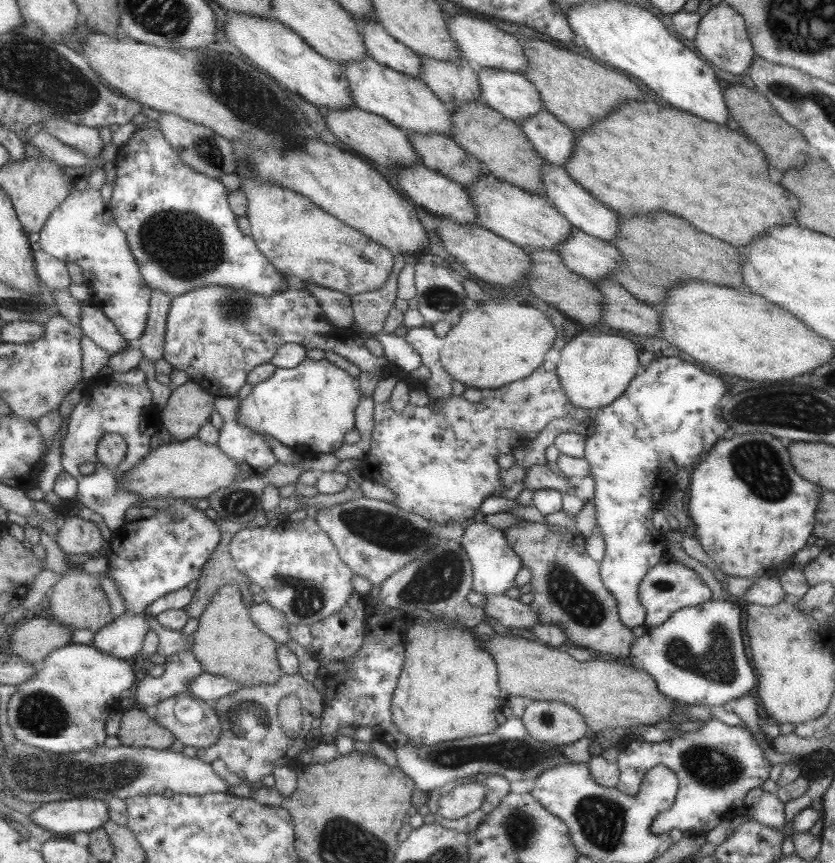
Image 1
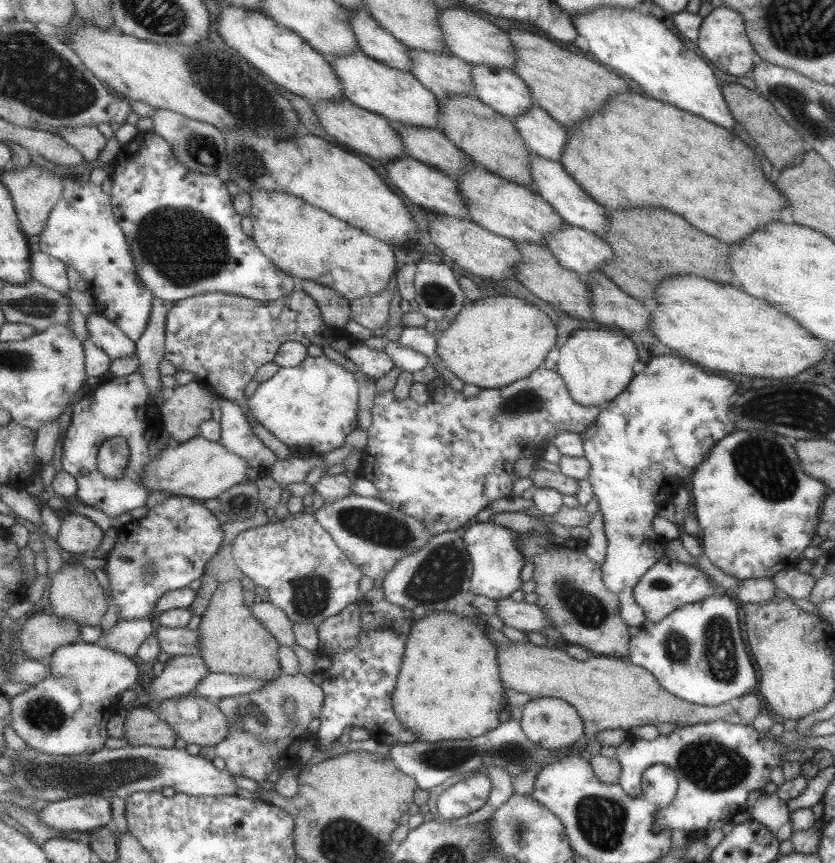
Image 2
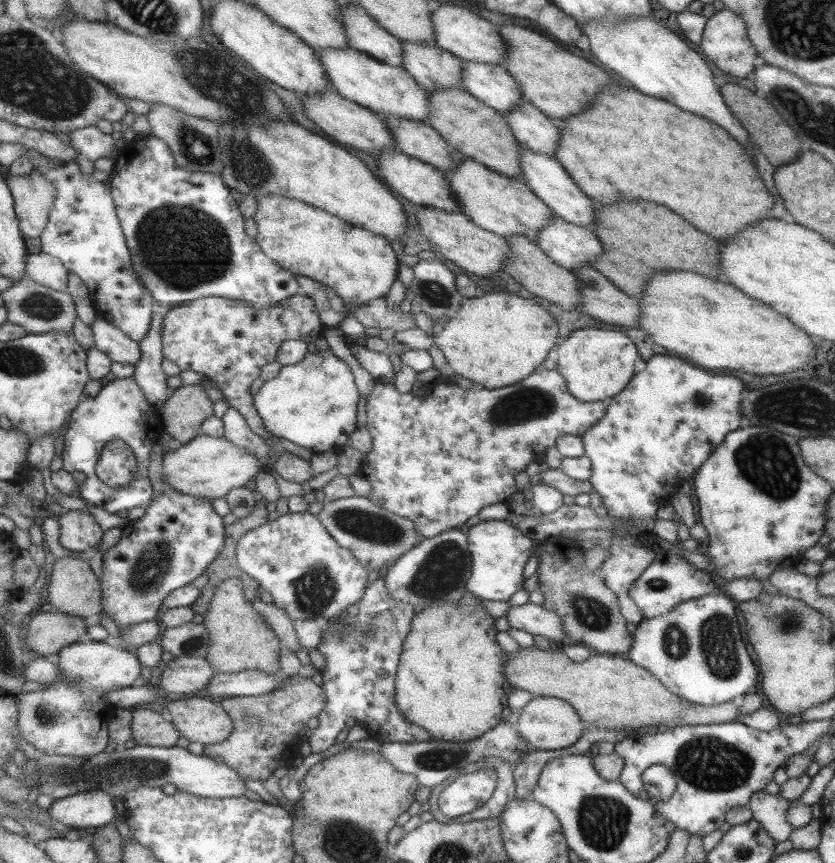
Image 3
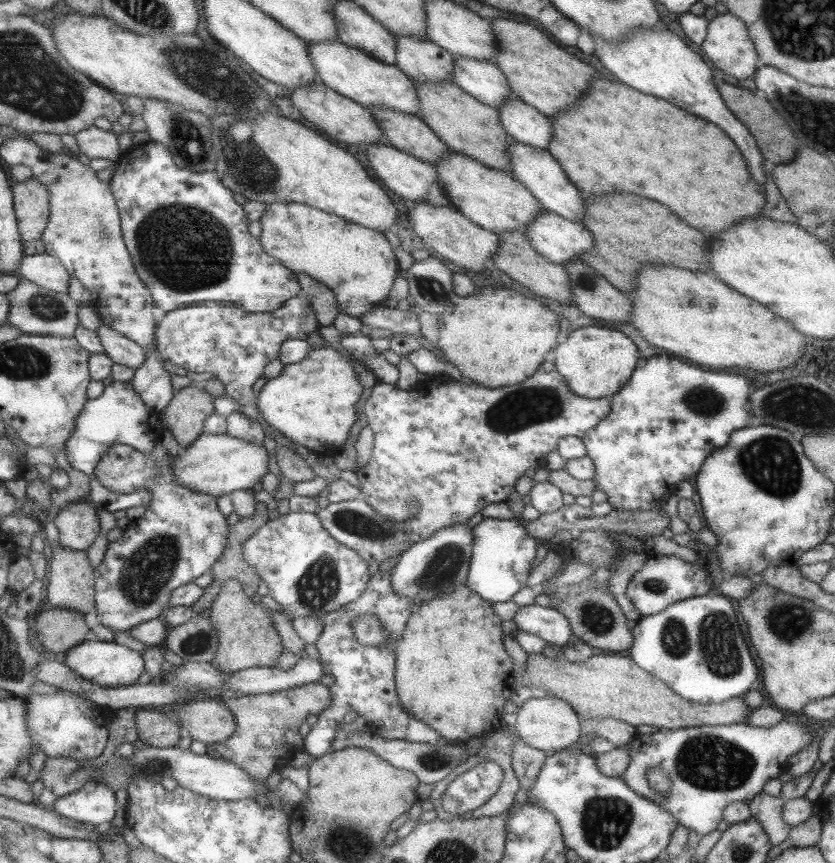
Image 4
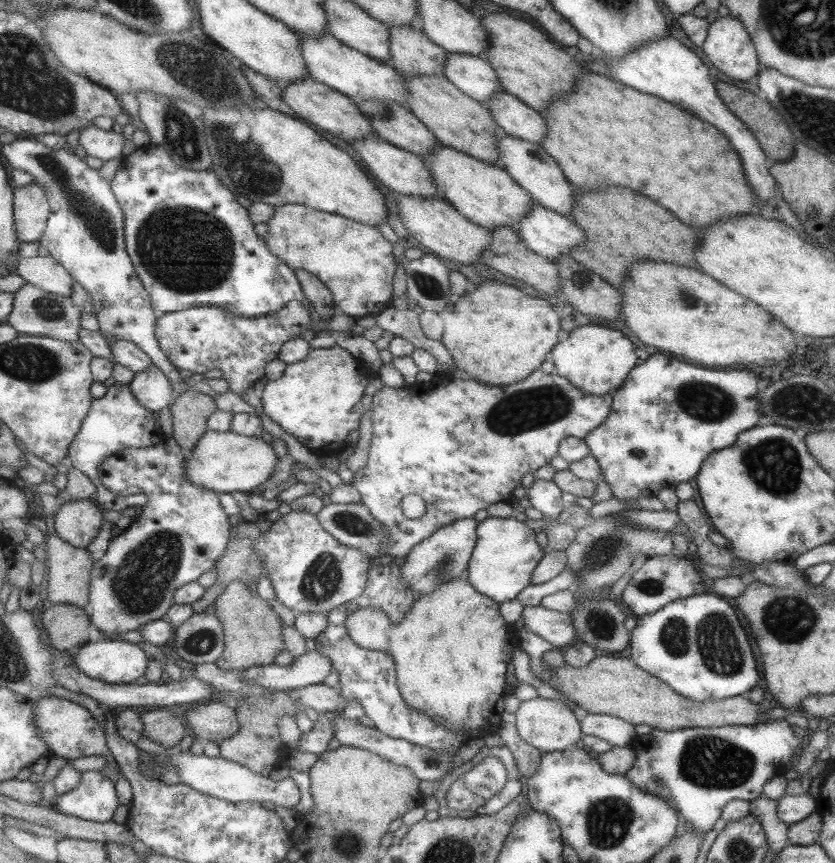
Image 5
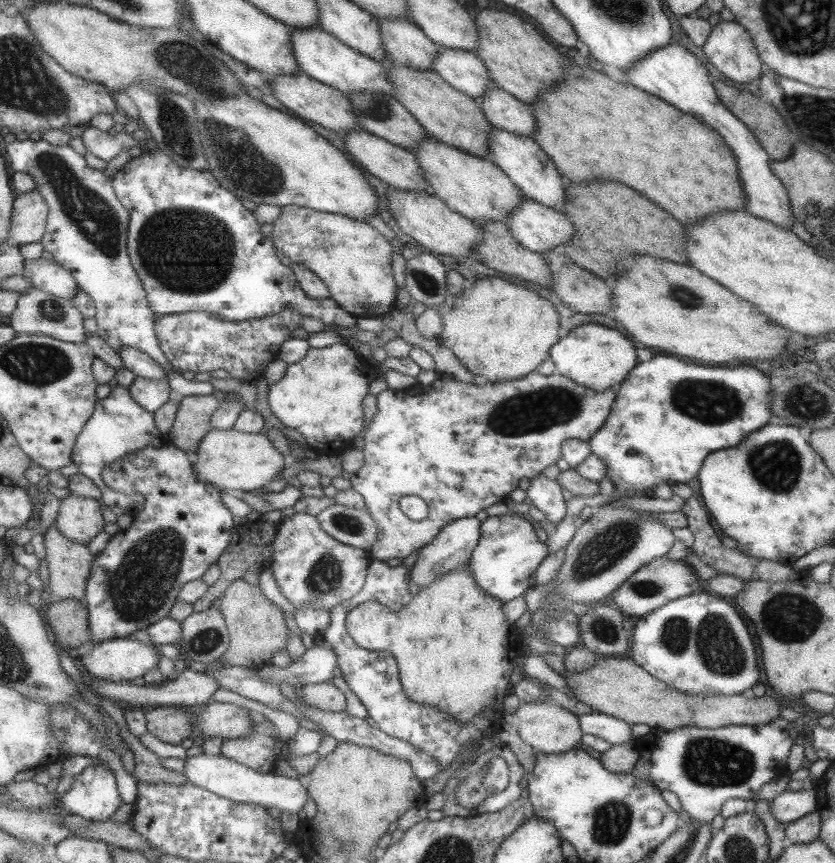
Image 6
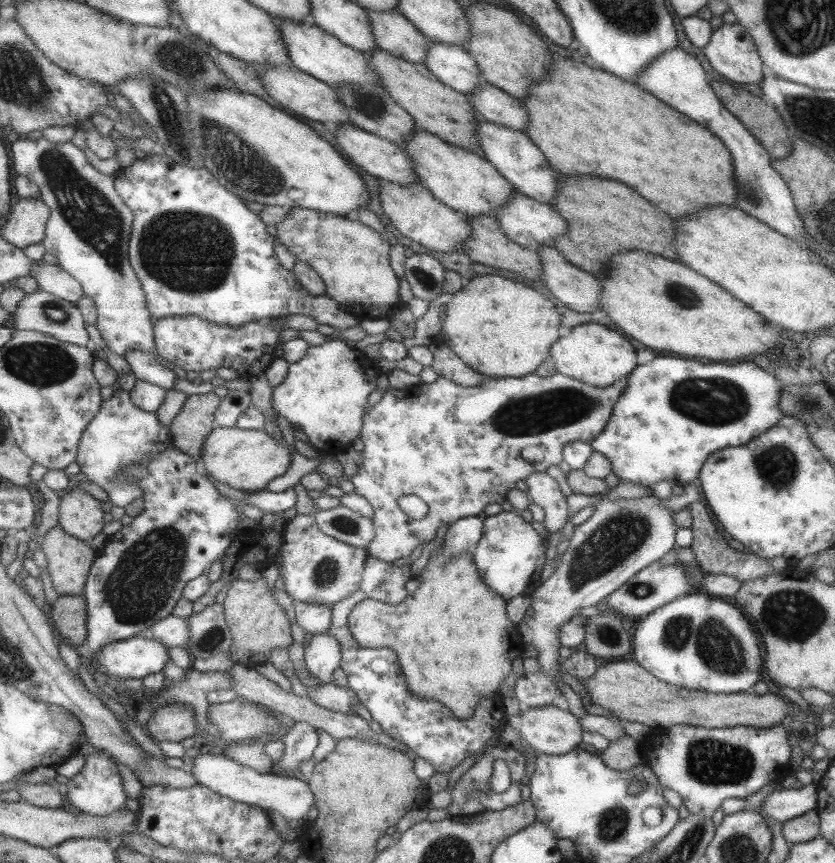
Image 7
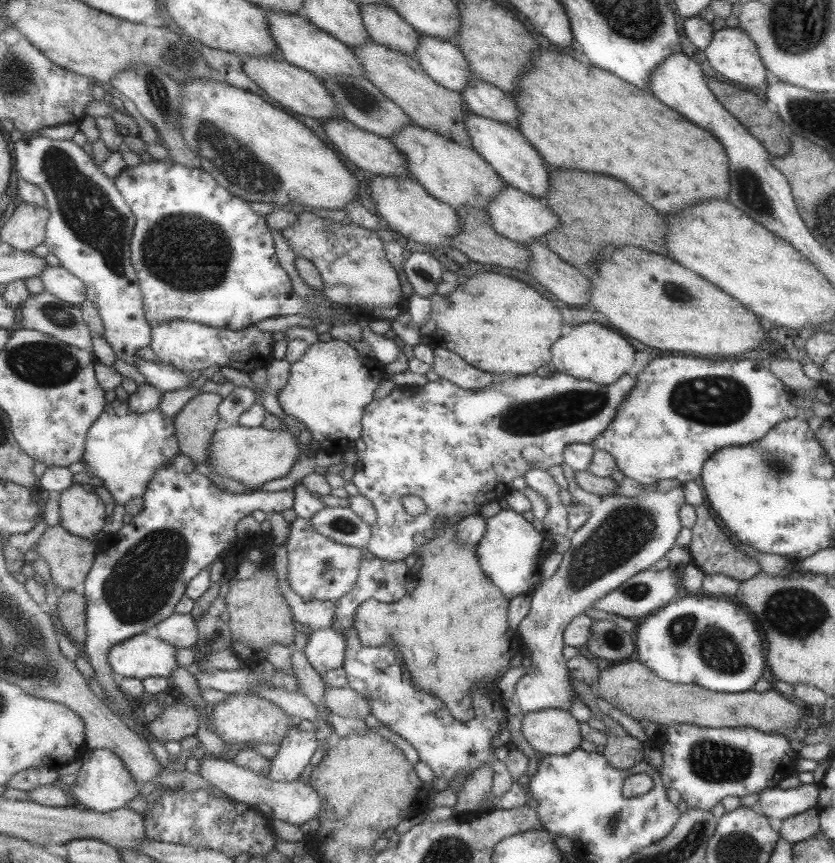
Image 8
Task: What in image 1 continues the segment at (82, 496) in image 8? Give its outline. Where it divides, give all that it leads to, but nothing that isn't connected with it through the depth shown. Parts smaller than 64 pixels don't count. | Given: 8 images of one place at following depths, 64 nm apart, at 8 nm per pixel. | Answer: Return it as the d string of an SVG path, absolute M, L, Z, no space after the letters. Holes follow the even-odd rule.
M78 515L67 517L63 521L56 535L56 544L69 556L98 552L105 541L93 522Z

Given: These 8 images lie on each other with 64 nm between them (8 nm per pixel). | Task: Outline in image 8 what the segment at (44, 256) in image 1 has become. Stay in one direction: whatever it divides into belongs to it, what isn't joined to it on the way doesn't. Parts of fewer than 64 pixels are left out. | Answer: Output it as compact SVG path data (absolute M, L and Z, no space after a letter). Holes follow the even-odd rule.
M47 265L40 270L38 277L43 283L44 290L54 294L63 302L79 306L80 302L86 298L83 282L60 265Z

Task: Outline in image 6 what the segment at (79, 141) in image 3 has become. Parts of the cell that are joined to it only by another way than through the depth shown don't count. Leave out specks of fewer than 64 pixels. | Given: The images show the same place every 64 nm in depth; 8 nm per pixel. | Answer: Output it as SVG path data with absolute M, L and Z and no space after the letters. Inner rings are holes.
M90 125L83 130L80 137L87 152L91 152L93 156L104 161L111 160L120 150L125 150L132 146L131 144L135 144L131 135L127 135L123 131L108 133Z

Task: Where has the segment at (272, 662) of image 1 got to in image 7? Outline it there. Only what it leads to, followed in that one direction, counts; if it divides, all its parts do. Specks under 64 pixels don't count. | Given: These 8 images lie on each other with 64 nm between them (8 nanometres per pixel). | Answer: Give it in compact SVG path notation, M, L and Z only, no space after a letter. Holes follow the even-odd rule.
M262 578L253 582L233 580L219 600L223 606L224 621L230 629L232 638L228 656L233 665L241 664L248 667L251 662L259 662L259 660L249 660L250 656L264 654L267 659L274 648L287 648L292 643L289 618L283 608L277 604L273 593Z

